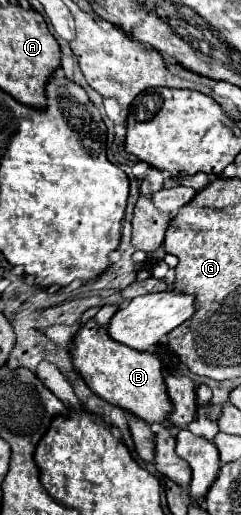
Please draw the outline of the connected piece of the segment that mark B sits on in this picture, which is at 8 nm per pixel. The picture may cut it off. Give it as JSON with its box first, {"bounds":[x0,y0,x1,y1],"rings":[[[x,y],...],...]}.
{"bounds":[70,321,174,429],"rings":[[[88,321],[84,327],[80,327],[78,335],[72,341],[70,355],[74,359],[76,371],[98,397],[126,409],[128,413],[144,419],[146,423],[160,423],[166,429],[174,429],[174,425],[168,423],[168,415],[172,413],[172,401],[168,399],[162,365],[156,355],[136,351],[118,341],[112,341],[106,329],[98,327],[96,321]]]}

